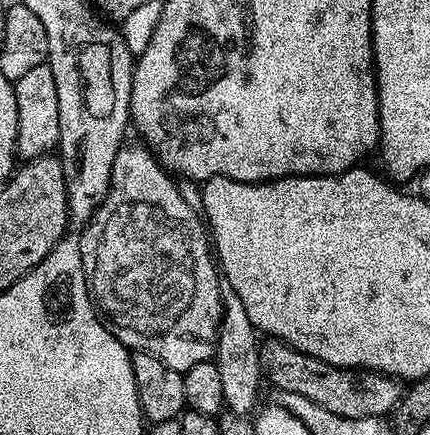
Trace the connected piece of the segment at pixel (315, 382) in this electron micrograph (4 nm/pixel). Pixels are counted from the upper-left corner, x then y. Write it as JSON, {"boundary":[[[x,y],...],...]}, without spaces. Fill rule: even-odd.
{"boundary":[[[266,338],[260,344],[261,369],[266,380],[274,383],[277,391],[299,393],[315,405],[323,405],[339,417],[352,419],[379,419],[388,416],[397,408],[403,387],[391,375],[381,371],[366,371],[355,367],[336,367],[327,361],[319,361],[282,339]],[[266,342],[266,343],[265,343]]]}

